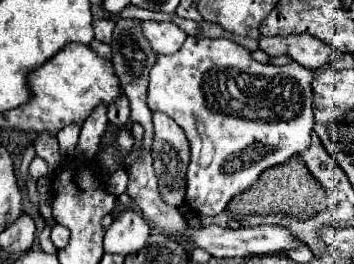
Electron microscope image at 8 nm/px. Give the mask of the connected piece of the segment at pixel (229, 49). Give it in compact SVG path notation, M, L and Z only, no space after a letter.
M188 36L176 54L156 54L148 82L148 108L152 112L158 110L168 114L188 138L192 160L188 166L186 204L196 214L222 214L228 202L236 194L246 192L264 170L278 166L290 160L294 154L310 148L314 132L314 78L316 70L308 70L298 62L290 62L286 66L260 64L252 58L250 50L226 38L208 40Z

